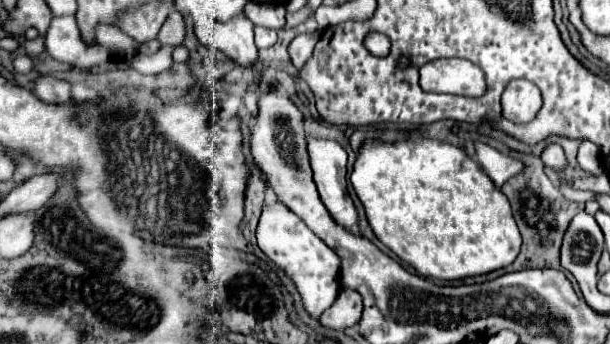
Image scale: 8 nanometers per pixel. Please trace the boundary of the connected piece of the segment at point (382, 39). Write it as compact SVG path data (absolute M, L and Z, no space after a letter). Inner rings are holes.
M371 33L371 35L367 35L367 39L365 39L365 47L373 53L373 55L377 55L377 57L385 57L387 53L389 53L389 39L387 39L387 35L381 35L381 33Z

